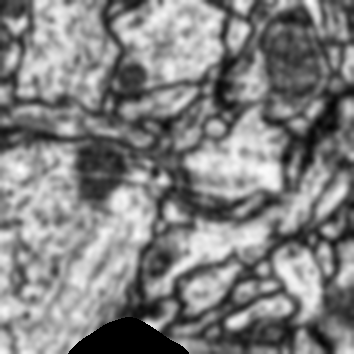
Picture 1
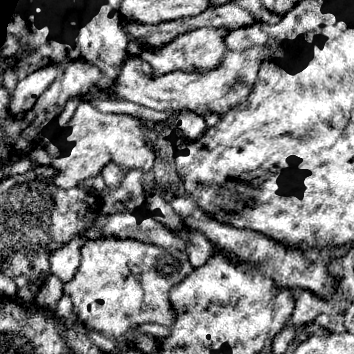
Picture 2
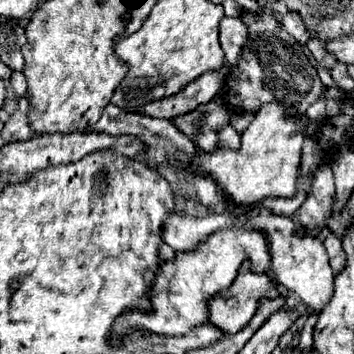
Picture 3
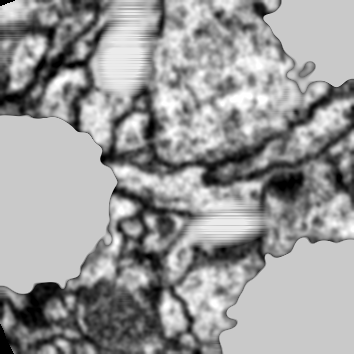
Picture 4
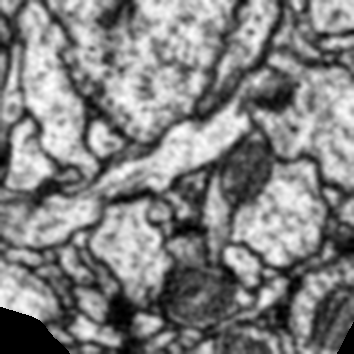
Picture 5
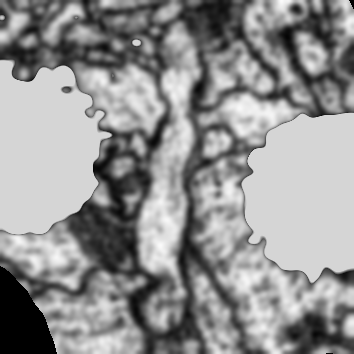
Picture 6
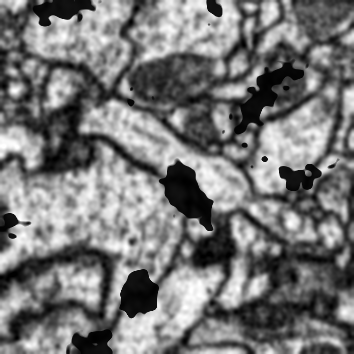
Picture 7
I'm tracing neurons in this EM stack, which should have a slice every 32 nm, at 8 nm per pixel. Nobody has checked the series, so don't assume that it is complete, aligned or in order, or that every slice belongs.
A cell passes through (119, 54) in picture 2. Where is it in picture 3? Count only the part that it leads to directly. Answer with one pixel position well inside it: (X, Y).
(300, 261)

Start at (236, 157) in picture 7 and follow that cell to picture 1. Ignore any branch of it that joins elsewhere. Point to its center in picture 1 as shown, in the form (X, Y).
(214, 127)

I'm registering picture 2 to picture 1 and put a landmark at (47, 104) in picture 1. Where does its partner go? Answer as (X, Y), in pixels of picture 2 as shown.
(269, 277)

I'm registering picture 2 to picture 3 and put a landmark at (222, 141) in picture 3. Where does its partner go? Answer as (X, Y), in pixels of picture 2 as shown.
(118, 173)

